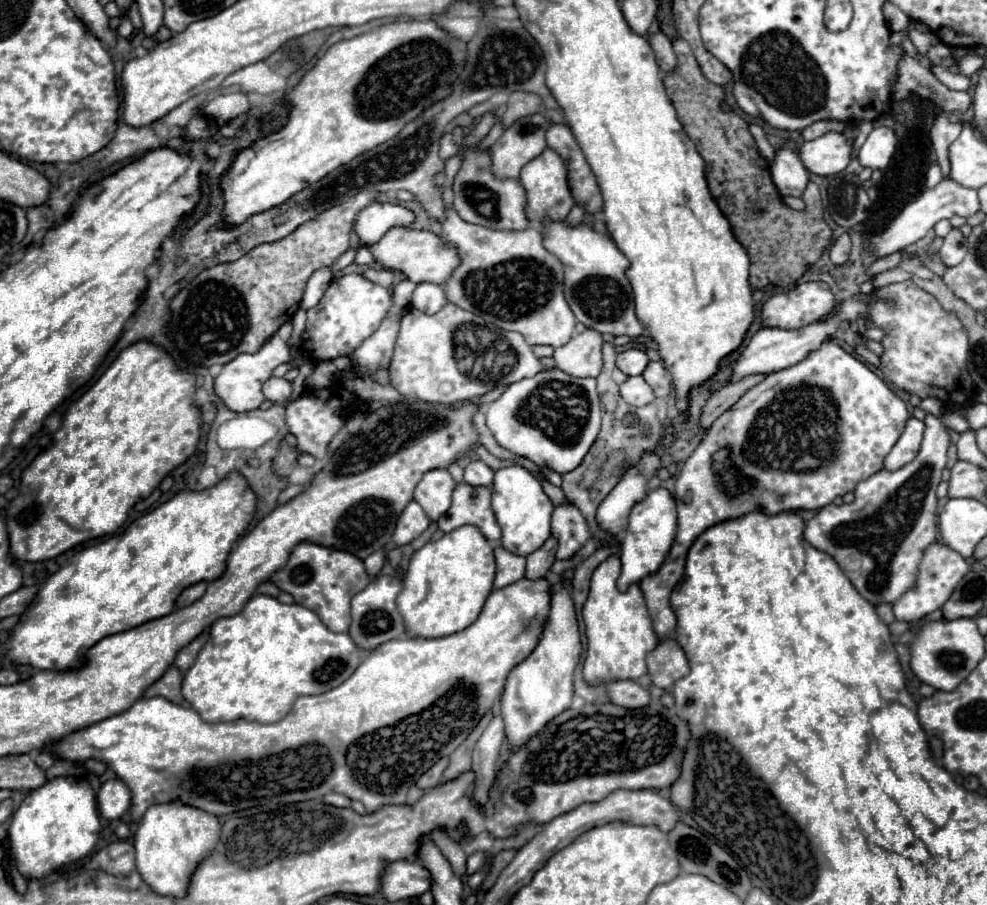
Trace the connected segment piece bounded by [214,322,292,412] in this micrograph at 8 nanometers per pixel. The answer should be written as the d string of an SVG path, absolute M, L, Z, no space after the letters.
M286 322L278 328L276 334L272 334L262 344L262 348L256 354L246 354L244 352L244 354L236 356L232 362L228 362L224 366L224 370L218 374L218 378L214 382L214 390L230 410L250 412L250 410L260 408L260 404L266 400L264 394L262 394L262 382L266 382L272 376L276 366L290 360L290 344L288 344L290 336L292 336L292 322Z

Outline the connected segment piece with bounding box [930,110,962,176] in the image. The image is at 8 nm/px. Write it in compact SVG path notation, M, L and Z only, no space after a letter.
M938 110L934 116L934 124L930 128L930 140L934 146L934 154L940 162L940 168L944 176L948 176L948 144L956 140L956 136L962 132L962 124L954 124L948 120L948 114L944 110Z

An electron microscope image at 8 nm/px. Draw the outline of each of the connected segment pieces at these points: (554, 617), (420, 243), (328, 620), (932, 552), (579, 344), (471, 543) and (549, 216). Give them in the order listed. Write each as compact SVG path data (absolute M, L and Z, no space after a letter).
M564 584L552 586L552 606L550 606L550 618L546 622L546 628L542 632L540 644L536 650L518 664L506 680L504 694L500 698L502 710L500 716L504 720L506 730L506 742L510 752L520 750L532 736L536 736L552 718L562 714L572 704L572 676L576 670L576 664L580 660L582 644L574 614L574 604L570 596L570 588L564 588Z
M394 227L388 230L380 242L370 246L376 262L390 270L400 270L406 274L408 280L414 284L422 282L434 282L434 284L444 284L450 274L460 266L460 256L458 250L452 242L444 240L442 236L436 236L434 232L424 232L424 230L408 230L408 228Z
M304 542L292 550L288 564L278 570L270 580L282 592L292 594L296 604L316 612L332 632L346 632L350 624L350 600L356 592L360 592L360 588L368 586L370 578L364 570L362 560L352 556L350 552L340 552Z
M938 542L932 544L926 550L926 554L924 554L916 586L910 588L904 596L900 596L900 600L894 604L894 616L896 616L896 620L900 620L900 622L916 622L922 616L938 610L950 598L950 594L954 592L954 588L958 586L958 582L962 580L962 576L968 570L970 570L968 562L958 552L954 552L952 548L948 548L944 544L938 544Z
M586 328L582 334L570 338L568 344L554 350L556 368L576 378L596 378L602 370L602 342L600 332Z
M472 526L456 528L440 540L428 542L416 550L410 558L402 592L396 598L408 636L444 638L468 628L478 618L484 600L492 592L494 572L496 562L492 560L492 544Z
M546 148L540 156L536 156L532 162L528 162L522 172L520 172L520 184L526 190L526 218L530 222L540 222L542 220L564 220L570 208L574 206L572 194L568 192L568 182L566 182L566 168L564 160L550 148Z

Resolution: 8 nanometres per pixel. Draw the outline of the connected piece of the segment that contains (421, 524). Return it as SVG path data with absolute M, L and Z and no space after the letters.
M412 500L412 502L404 508L404 512L400 514L400 518L398 518L398 522L396 522L396 530L394 530L394 534L392 534L394 544L404 546L404 544L412 542L414 538L418 538L418 536L428 528L428 524L430 524L430 520L428 520L428 516L424 514L422 506Z

